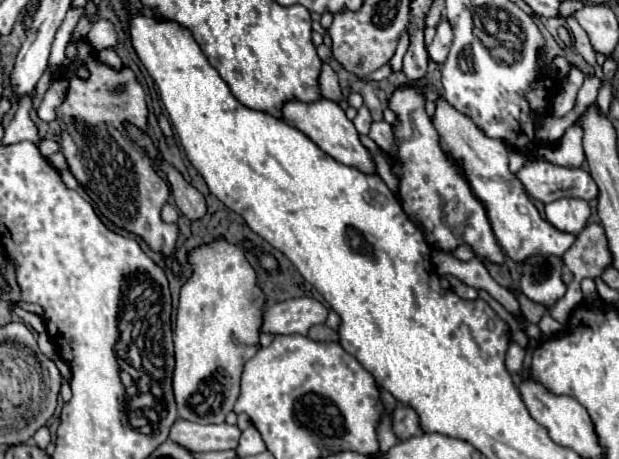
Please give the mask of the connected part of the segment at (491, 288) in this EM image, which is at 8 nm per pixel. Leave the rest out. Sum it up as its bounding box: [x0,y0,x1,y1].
[432,251,520,313]

